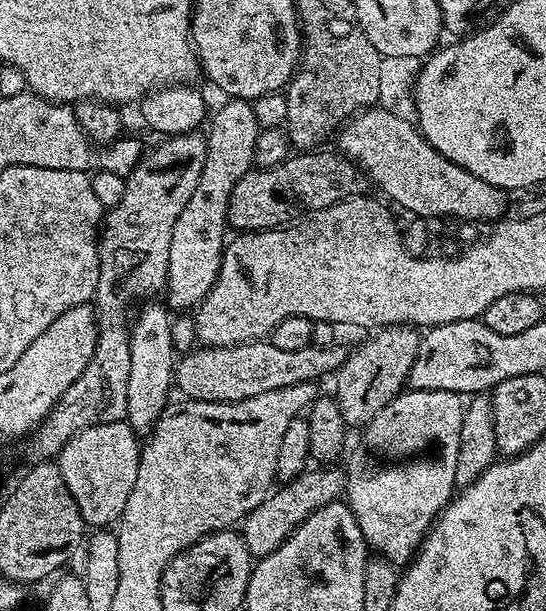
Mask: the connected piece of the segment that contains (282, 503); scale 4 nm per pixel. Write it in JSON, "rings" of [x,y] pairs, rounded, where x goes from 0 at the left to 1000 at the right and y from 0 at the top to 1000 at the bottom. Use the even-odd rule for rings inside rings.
{"rings":[[[577,763],[568,769],[555,771],[548,779],[524,787],[518,799],[505,797],[478,828],[471,828],[460,838],[452,840],[441,853],[441,876],[452,889],[462,912],[473,913],[491,910],[566,841],[588,835],[588,828],[603,828],[615,823],[636,804],[636,774],[621,763]]]}

